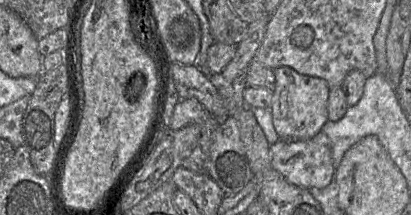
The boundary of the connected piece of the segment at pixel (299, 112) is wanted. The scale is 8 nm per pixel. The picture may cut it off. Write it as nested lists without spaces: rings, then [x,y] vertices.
[[[282,66],[273,69],[275,87],[270,107],[273,126],[283,140],[307,140],[319,132],[328,121],[328,99],[330,87],[326,80],[300,74],[294,69]]]

